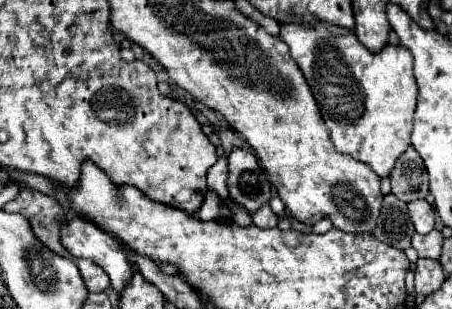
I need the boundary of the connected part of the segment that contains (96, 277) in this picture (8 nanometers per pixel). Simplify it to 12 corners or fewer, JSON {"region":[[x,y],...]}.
{"region":[[79,259],[83,281],[91,293],[103,293],[109,277],[89,259]]}

